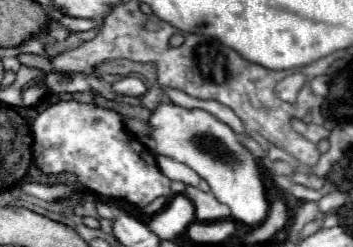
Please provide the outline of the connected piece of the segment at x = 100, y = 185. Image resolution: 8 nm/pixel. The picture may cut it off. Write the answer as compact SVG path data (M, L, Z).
M57 102L33 122L33 162L45 174L73 172L89 192L123 199L139 208L159 196L171 198L171 180L161 174L155 156L125 130L113 110L81 102Z

